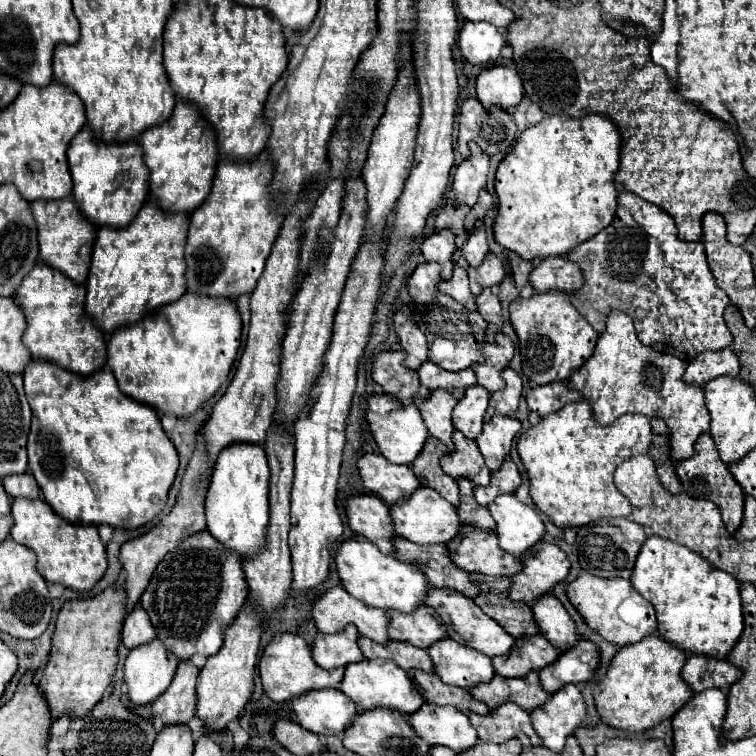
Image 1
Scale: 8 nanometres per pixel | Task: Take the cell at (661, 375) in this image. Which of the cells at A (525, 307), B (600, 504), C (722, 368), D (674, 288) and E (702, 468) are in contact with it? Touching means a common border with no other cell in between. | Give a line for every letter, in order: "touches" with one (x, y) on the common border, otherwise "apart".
A: touches (586, 360)
B: touches (616, 418)
C: touches (689, 382)
D: touches (638, 336)
E: touches (693, 447)

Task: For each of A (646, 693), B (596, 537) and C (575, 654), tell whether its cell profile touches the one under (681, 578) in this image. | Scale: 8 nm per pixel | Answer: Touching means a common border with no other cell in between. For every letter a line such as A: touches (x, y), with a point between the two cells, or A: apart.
A: touches (672, 643)
B: touches (637, 555)
C: apart

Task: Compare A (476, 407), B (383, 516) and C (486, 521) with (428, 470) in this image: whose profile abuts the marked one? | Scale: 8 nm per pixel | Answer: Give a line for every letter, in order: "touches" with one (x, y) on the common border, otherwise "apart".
A: apart
B: apart
C: touches (459, 493)

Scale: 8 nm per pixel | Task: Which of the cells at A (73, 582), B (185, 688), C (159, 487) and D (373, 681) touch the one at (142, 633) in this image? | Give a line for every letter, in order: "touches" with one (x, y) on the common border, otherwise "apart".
A: apart
B: apart
C: apart
D: apart

